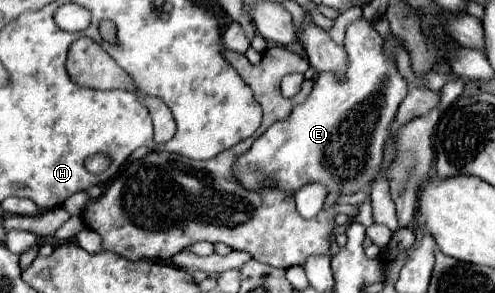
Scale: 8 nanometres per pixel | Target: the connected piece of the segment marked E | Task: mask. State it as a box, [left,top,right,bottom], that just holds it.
[235,21,407,195]

